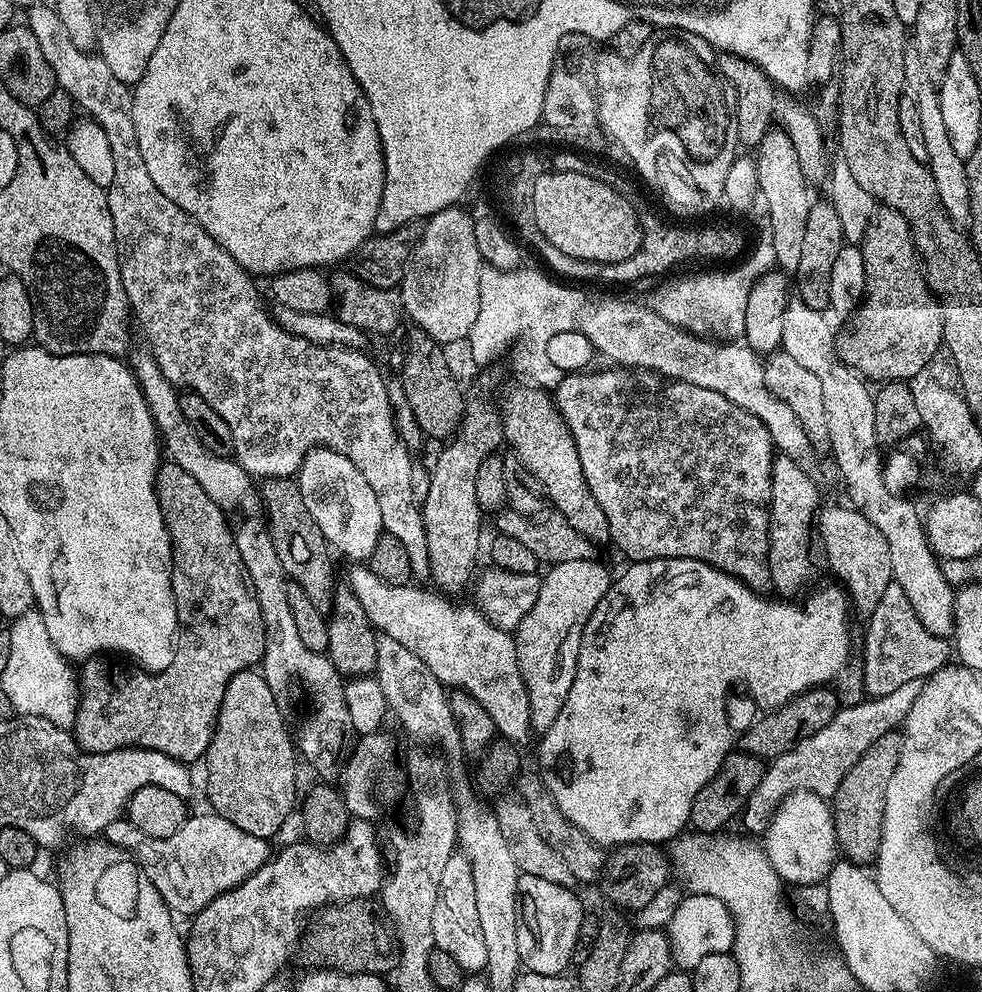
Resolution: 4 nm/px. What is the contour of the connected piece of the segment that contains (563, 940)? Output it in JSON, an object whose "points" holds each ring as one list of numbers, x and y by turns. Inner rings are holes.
{"points":[[525,872,518,878,518,954,521,965,529,972,543,976,561,975,576,952,580,927,584,924,584,908,568,887,567,883,546,882,546,878]]}

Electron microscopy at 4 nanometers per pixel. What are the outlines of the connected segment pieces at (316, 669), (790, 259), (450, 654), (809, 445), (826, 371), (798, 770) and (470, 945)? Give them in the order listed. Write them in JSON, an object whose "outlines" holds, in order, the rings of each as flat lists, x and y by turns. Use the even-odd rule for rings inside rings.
{"outlines":[[[244,520,234,528,238,554,242,554,242,566,246,566,248,581,251,582,262,610,262,620,266,642,260,663,261,675,266,678,271,692,278,698,284,698,292,680,304,680,305,686,315,695,314,709,298,732,297,751,308,760,309,766,322,780,332,780,340,772,340,754,347,751,353,735,353,722,350,710,346,707,345,681,336,670,333,662,325,653,307,650,299,637,295,625,294,614,291,613,290,602,287,601,286,586,289,583,286,570,282,570,282,562,278,559,278,550,274,550,272,535,268,533,265,521]],[[769,130,754,152,759,195,768,207,770,235,774,238,776,268,785,274,795,274,802,258,802,234,806,230,806,214,813,201,808,197,809,185,799,169,794,144,784,130]],[[356,562,348,572,347,587,354,590,358,602,362,602,362,610,370,618,377,633,394,638,394,642,402,642,406,650,418,654,422,662,426,662,426,670,438,678,445,689,459,690,470,694,482,704,486,714,494,718,497,733,503,739,510,740,516,746,522,745,534,729,530,718,530,698,526,694,526,682,522,682,522,670,518,670,518,650,512,632,504,632,484,616,475,603,452,605,447,595,439,591,423,592,415,583,387,584,378,574,368,569,367,563]],[[604,300,596,309,585,311,582,331,590,338,593,349,600,352,613,365,635,368,645,373,657,372,669,381,680,380,683,384,704,386,706,390,716,390,734,406,742,406,754,414,766,426,775,451,791,460,800,462,804,455,814,448,812,439,806,434,802,422,790,406,766,386,764,360,761,353,748,347,744,342,717,342,700,334,685,332,675,328,670,322,657,315,651,308,642,308,632,300]],[[789,295,788,301,786,302,786,315,782,320,782,342,780,348,786,354,790,354,790,358,795,358,800,365,806,366,806,370,811,370,818,378,818,382,822,382,822,398,826,402,826,426,828,427,828,444,830,449,832,448,832,456,836,459,836,466,840,470,841,476,844,478,845,484,848,486,848,494,852,498,850,500,851,507,855,508,861,514,865,515,875,526,878,526,880,533,886,538,887,545,890,549,890,570,892,571,892,578,894,583,898,586,902,586,902,594,906,594,906,598,910,598,910,606,914,610,914,614,918,614,918,622,922,622,922,626,926,626,929,636,935,636,937,638,948,638,953,635,956,631,956,623,954,622,954,606,956,605,956,592,953,586,948,584,946,578,943,577,942,570,940,569,941,561,938,559,935,552,932,551,932,547,928,544,928,538,924,531,924,520,922,519,922,512,919,512,910,501,907,500,906,495,901,494,899,491,893,490,888,486,884,480,884,462,885,457,880,456,882,452,882,445,876,440,874,434,874,396,870,391,869,385,866,383,863,376,855,373,840,359,838,355,838,336,837,333,832,333,832,328,828,325,828,320,824,317,825,313,819,308,811,308,806,306,806,302,802,302,802,298,798,295]],[[915,679,906,682,903,686,893,693,882,696,869,697,857,704,849,704,841,707,841,710,830,720,830,724,822,726,822,730,818,730,818,734,810,734,808,740,802,740,790,750,783,752,781,756,771,757,770,763,765,767,762,774,762,782,758,782,758,790,754,790,754,794,750,794,748,804,742,813,742,821,744,820,744,828,748,832,756,832,763,834,768,829,768,824,775,814,776,808,791,794,791,792,813,792,815,795,825,798,835,796,838,786,841,785,843,778,850,772,850,767,858,762,858,758,862,756,878,740,883,734,890,733,899,729,910,712,911,706,918,695,924,689,924,681]],[[457,850,442,869,438,902,434,906,434,942,462,966,465,973,480,974,486,969,486,945,478,923,478,906,474,906,474,873,464,853]]]}

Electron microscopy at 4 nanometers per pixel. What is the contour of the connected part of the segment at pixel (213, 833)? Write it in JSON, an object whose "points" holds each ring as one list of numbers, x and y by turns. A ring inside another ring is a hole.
{"points":[[211,810,205,812,205,816,189,815,183,826,170,834,170,838,150,838,127,818,110,822,102,833,107,843,131,852,143,879,152,883,154,890,162,896,162,902,166,902,177,917,195,916,211,900,250,878,250,874,257,872,270,858,268,840,246,834,246,830,238,830,234,822]]}

